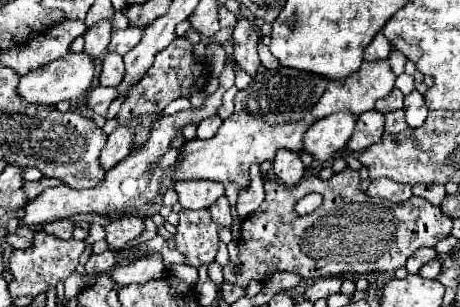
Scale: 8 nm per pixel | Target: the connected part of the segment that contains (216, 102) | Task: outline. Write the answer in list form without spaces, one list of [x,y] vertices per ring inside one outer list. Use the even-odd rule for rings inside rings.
[[[227,63],[221,77],[219,77],[219,87],[215,93],[207,95],[203,107],[199,109],[187,109],[183,113],[177,115],[169,115],[169,117],[161,117],[157,121],[153,121],[151,131],[149,131],[149,139],[133,153],[127,155],[121,163],[117,163],[115,167],[111,167],[103,181],[99,181],[95,187],[89,189],[73,189],[69,185],[59,185],[59,187],[47,187],[37,199],[29,201],[25,205],[25,213],[21,217],[23,225],[29,225],[33,229],[39,229],[45,223],[51,223],[55,219],[69,219],[73,215],[87,215],[87,213],[95,213],[95,215],[123,215],[125,211],[139,211],[145,209],[149,203],[155,201],[155,197],[161,193],[161,181],[165,177],[165,169],[157,167],[157,159],[167,153],[169,149],[173,149],[173,139],[177,135],[183,133],[183,129],[191,123],[191,125],[199,125],[205,117],[217,115],[217,109],[221,107],[223,101],[223,93],[233,87],[233,79],[235,79],[235,65]]]

